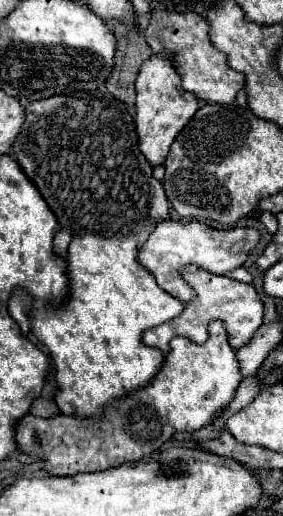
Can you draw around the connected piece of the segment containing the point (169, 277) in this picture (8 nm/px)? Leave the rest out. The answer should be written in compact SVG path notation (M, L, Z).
M166 219L154 229L154 233L148 237L148 241L140 247L138 263L140 263L140 267L144 267L146 271L150 271L154 275L156 283L166 293L180 299L182 303L188 303L192 299L192 289L188 289L188 283L184 283L184 279L180 277L180 273L178 273L180 267L192 263L204 271L224 275L230 269L242 267L248 253L256 247L258 237L260 235L256 229L242 229L242 227L214 229L202 221L182 223L182 221Z

